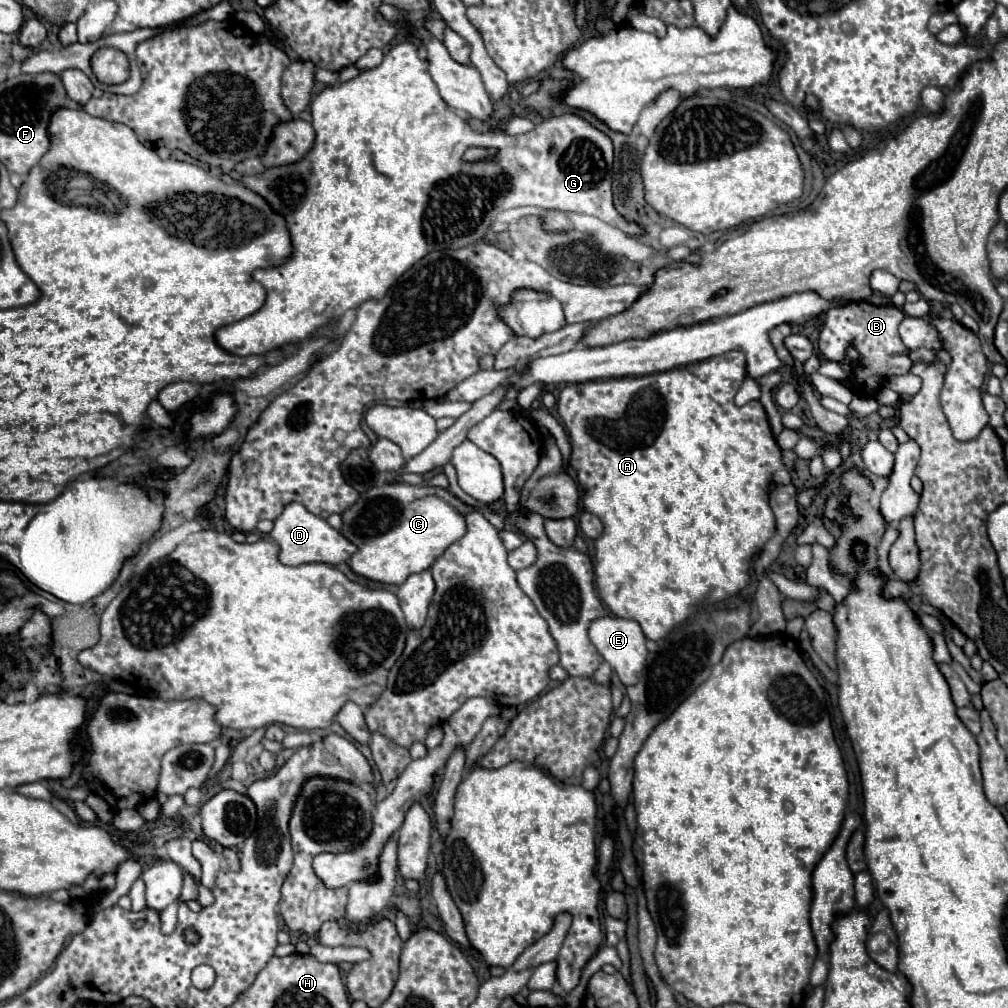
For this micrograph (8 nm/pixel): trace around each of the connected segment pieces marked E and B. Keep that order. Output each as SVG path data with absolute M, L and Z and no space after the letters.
M604 616L604 618L598 618L592 622L590 640L598 648L602 658L614 668L614 672L618 674L618 678L624 686L632 686L632 684L636 684L636 680L640 680L640 672L644 670L646 656L648 656L646 636L644 636L640 624L636 624L634 620L624 620L624 618L616 618L616 616Z
M850 302L848 306L832 308L826 312L826 322L820 332L820 354L826 360L840 362L844 358L848 342L860 352L858 366L852 372L852 392L860 396L874 396L886 376L908 374L912 360L908 358L908 348L900 340L898 326L904 320L904 312L896 306L874 306L868 302Z

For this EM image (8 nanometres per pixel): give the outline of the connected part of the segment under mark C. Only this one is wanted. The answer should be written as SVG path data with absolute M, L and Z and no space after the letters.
M404 482L398 484L382 484L382 486L374 486L368 492L364 492L358 502L348 508L342 514L344 526L342 526L342 534L354 542L358 546L358 552L350 558L350 568L374 582L382 582L382 584L402 584L410 574L428 570L434 560L456 540L460 540L466 532L466 520L464 516L468 512L476 510L474 506L462 502L460 498L456 498L452 492L442 490L442 488L430 488L430 486L410 486Z

